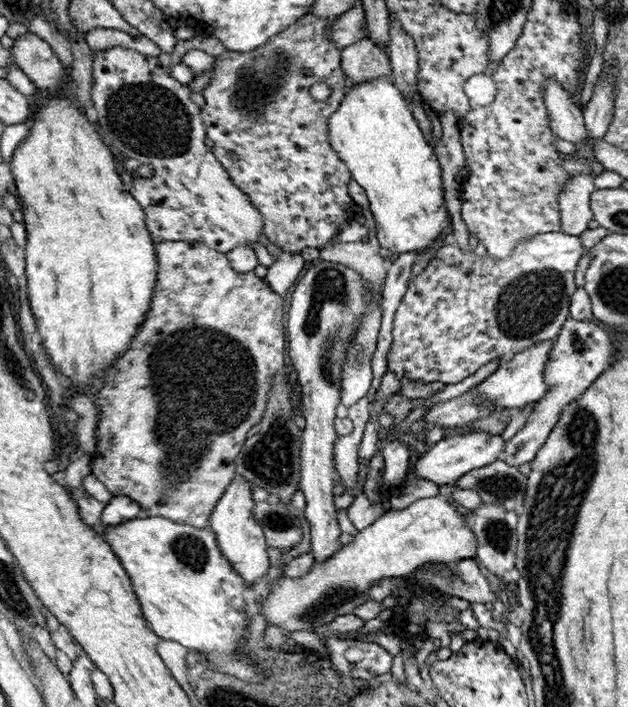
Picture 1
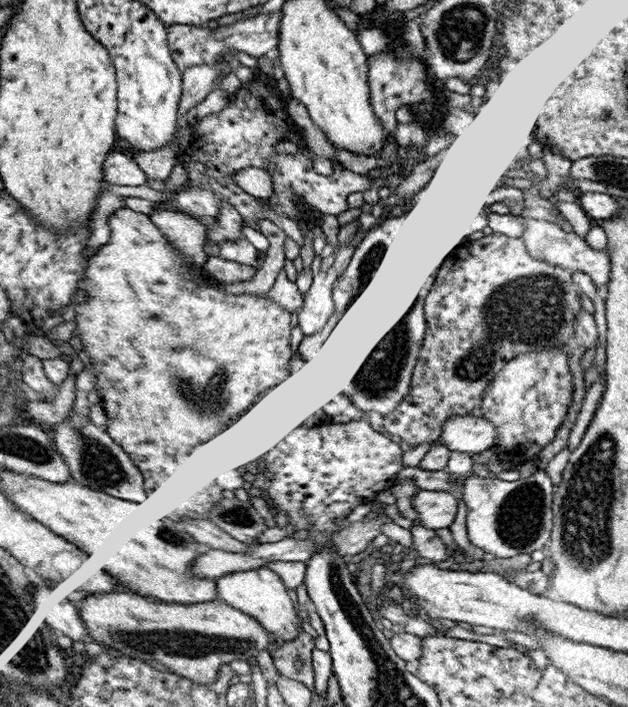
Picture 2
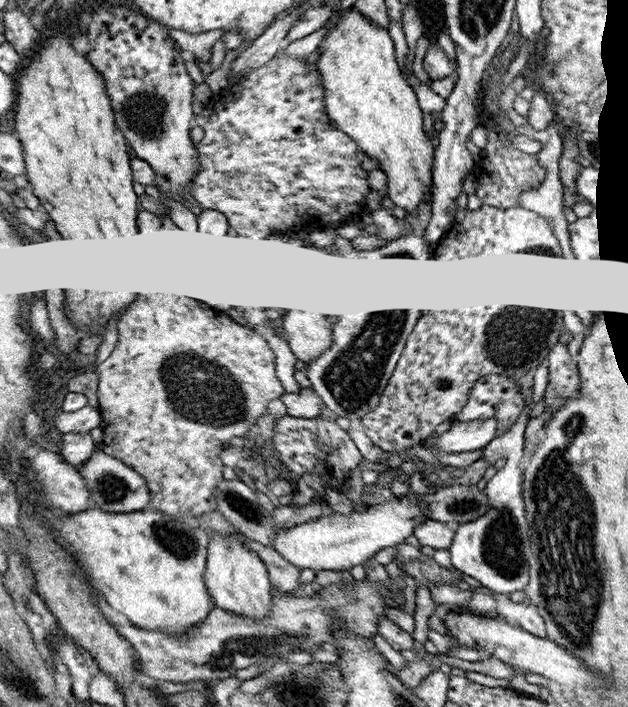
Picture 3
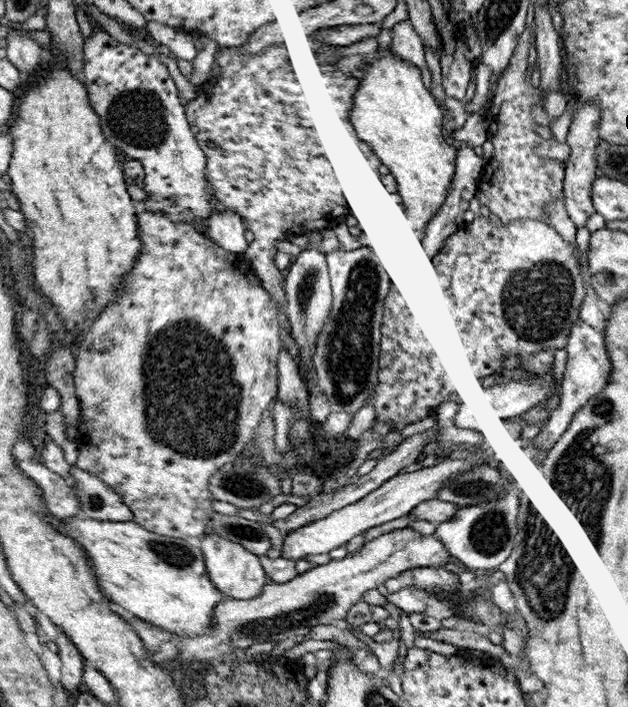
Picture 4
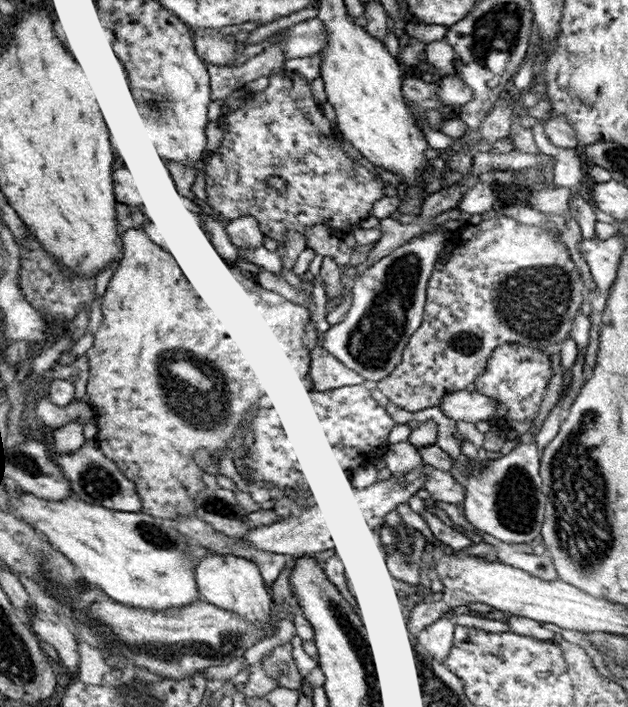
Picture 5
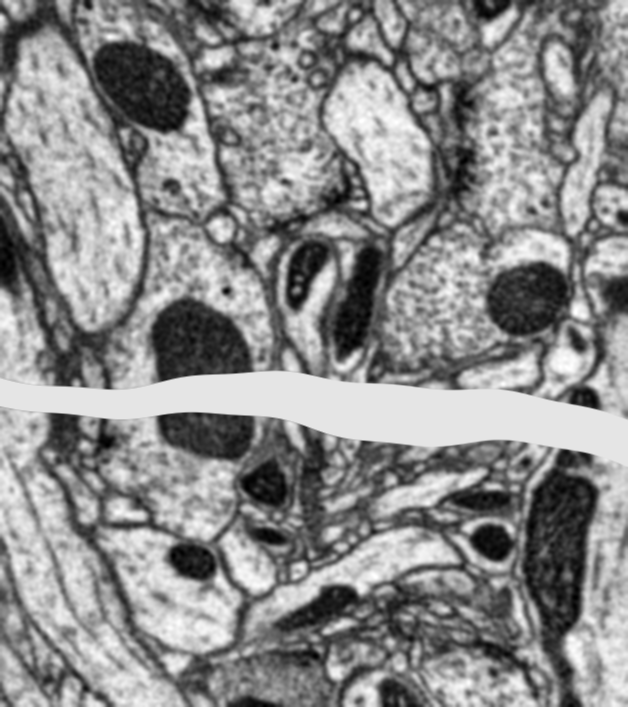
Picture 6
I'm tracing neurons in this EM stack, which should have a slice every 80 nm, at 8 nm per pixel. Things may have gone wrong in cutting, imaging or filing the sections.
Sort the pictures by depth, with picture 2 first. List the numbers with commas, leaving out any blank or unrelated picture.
2, 5, 3, 4, 6, 1

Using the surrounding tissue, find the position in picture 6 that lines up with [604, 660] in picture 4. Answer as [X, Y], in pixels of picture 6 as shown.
[619, 662]

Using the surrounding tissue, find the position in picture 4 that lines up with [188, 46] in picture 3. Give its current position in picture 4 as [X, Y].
[174, 45]

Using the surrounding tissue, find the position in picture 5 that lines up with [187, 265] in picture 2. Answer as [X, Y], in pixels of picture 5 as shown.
[178, 282]

